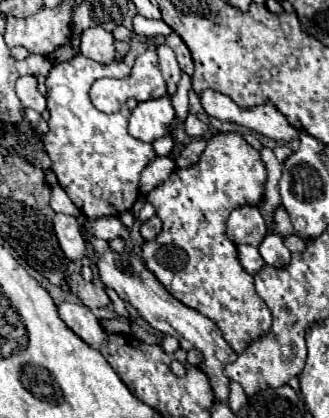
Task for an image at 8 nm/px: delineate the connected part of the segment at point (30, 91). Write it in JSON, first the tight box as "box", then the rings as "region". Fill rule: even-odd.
{"box":[16,76,46,114],"region":[[[22,76],[22,78],[16,82],[16,94],[18,94],[20,102],[22,102],[26,108],[36,110],[38,114],[42,114],[42,112],[46,110],[46,98],[38,92],[38,88],[36,88],[36,78],[34,78],[34,76]]]}

